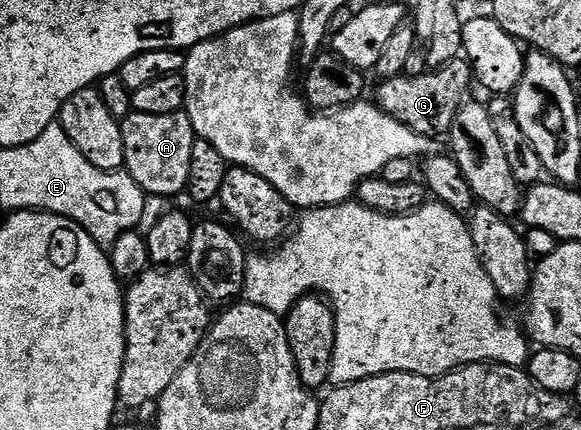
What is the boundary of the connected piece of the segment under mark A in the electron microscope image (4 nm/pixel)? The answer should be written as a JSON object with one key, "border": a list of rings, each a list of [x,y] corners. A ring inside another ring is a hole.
{"border":[[[187,111],[168,115],[142,115],[132,112],[121,121],[121,128],[123,146],[126,149],[124,168],[142,192],[156,196],[176,196],[187,189],[190,154],[194,154],[194,142],[198,139]]]}

